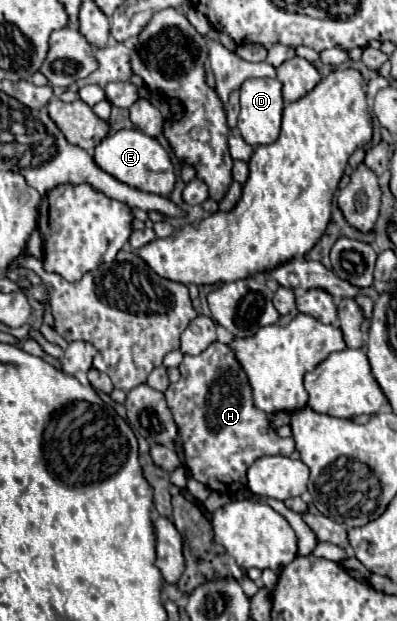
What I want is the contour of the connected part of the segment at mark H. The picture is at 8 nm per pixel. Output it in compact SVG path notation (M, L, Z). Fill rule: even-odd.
M216 341L200 355L184 355L180 363L180 373L180 381L172 383L164 395L178 425L178 435L184 447L184 463L196 481L204 483L212 491L232 495L246 489L246 469L258 457L290 455L294 451L294 439L280 439L270 427L266 413L254 409L254 403L250 401L250 385L246 381L246 373L242 373L242 367L238 365L238 361L234 361L234 353L230 353L228 345Z

